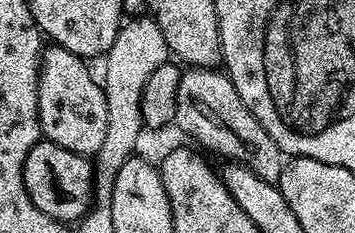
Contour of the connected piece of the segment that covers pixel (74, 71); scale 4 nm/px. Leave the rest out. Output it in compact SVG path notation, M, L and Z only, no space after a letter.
M50 46L43 51L42 66L38 70L38 117L40 118L40 126L42 127L42 134L45 139L51 140L56 146L64 146L64 150L72 150L76 154L85 156L87 158L93 157L99 150L100 145L104 142L104 134L108 131L108 102L106 101L106 90L101 83L98 84L90 77L90 68L85 59L76 54L72 54L68 50L59 48L57 46Z

